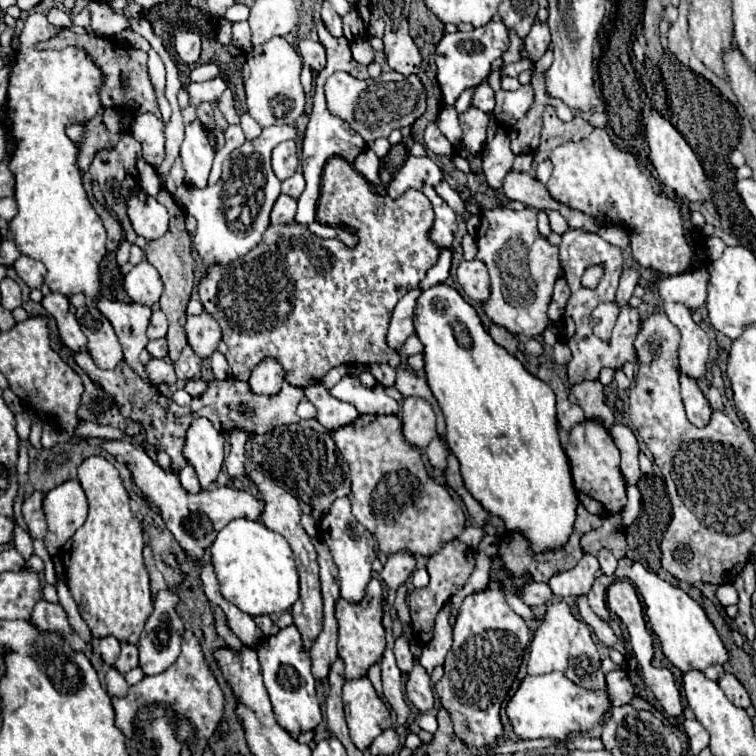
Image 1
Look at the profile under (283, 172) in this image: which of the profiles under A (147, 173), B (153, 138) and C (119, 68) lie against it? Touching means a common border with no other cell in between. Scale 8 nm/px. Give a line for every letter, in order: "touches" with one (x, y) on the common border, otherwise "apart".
A: apart
B: apart
C: apart

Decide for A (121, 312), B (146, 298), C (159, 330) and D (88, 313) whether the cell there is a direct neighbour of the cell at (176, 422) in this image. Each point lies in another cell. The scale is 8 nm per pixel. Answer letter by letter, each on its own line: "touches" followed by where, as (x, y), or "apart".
A: touches (132, 367)
B: apart
C: apart
D: touches (100, 367)

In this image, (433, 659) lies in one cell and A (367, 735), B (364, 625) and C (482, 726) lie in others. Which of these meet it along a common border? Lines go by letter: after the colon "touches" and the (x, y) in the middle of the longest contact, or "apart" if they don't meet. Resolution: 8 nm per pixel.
A: apart
B: apart
C: touches (451, 643)

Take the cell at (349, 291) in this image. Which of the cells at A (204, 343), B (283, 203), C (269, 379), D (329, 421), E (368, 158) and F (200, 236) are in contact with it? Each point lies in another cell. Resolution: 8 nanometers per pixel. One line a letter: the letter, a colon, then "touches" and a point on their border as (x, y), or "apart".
A: touches (217, 322)
B: touches (282, 223)
C: touches (271, 359)
D: touches (313, 384)
E: touches (361, 175)
F: touches (242, 255)

